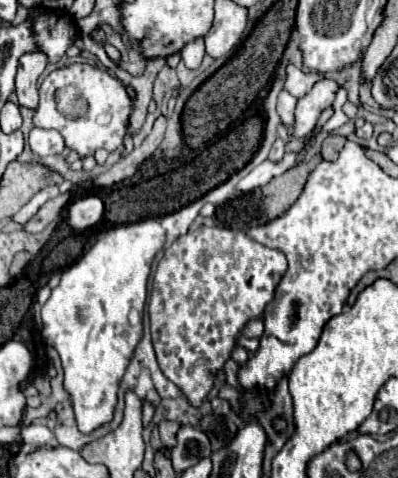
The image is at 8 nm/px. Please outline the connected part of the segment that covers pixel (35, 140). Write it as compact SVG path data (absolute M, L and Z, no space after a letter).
M32 129L28 137L30 149L38 157L48 157L48 155L58 155L64 151L64 139L58 131L54 129Z

